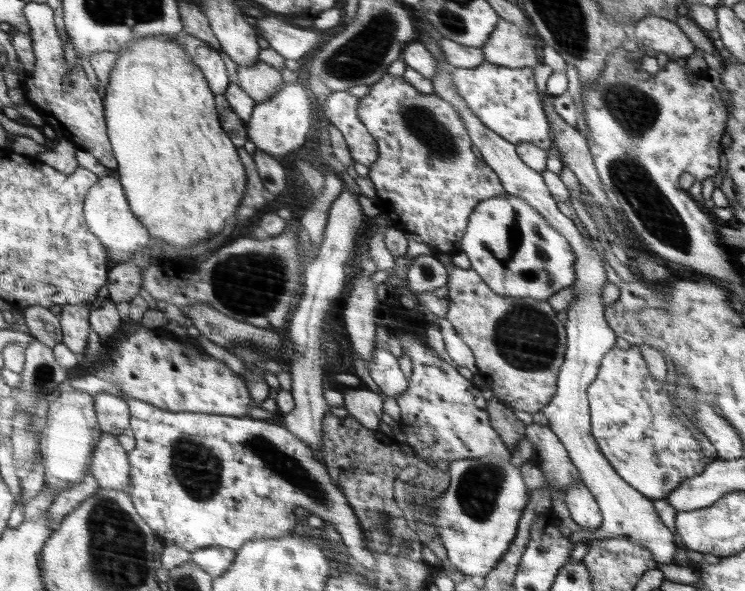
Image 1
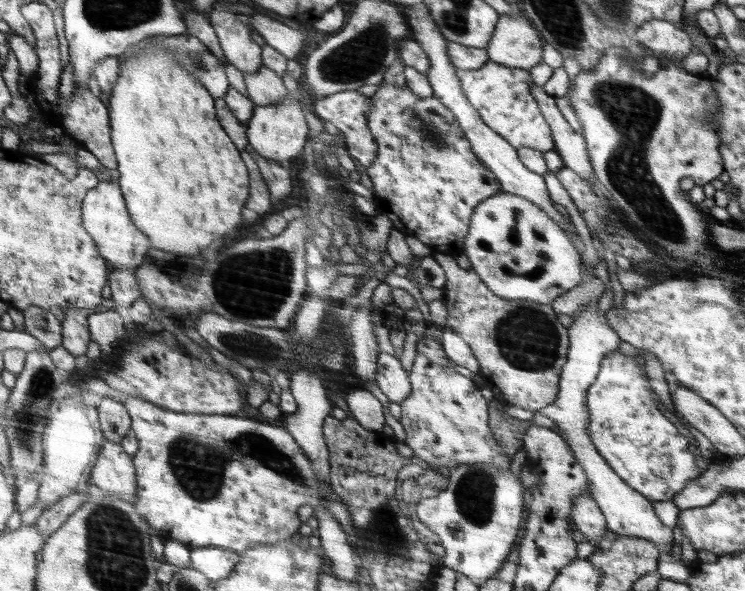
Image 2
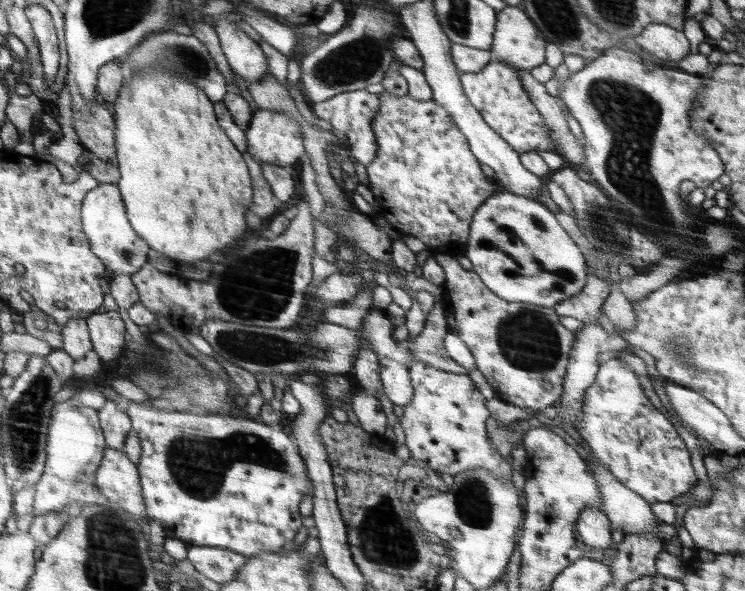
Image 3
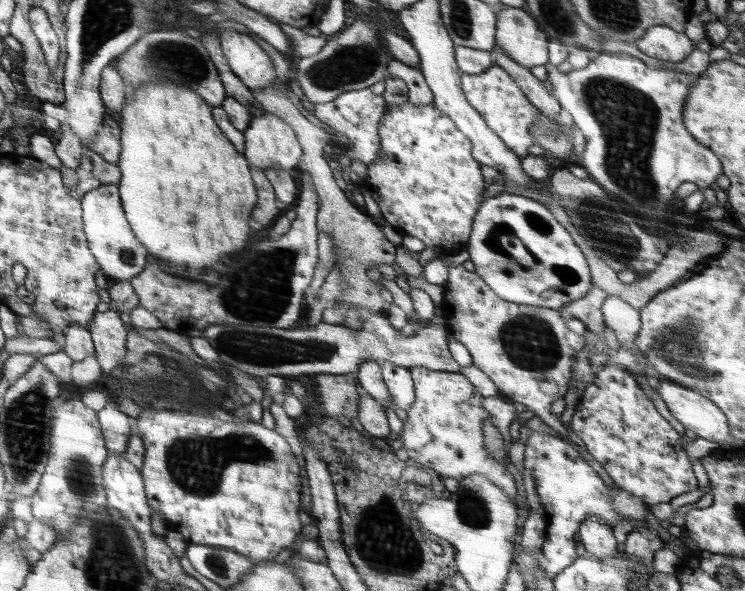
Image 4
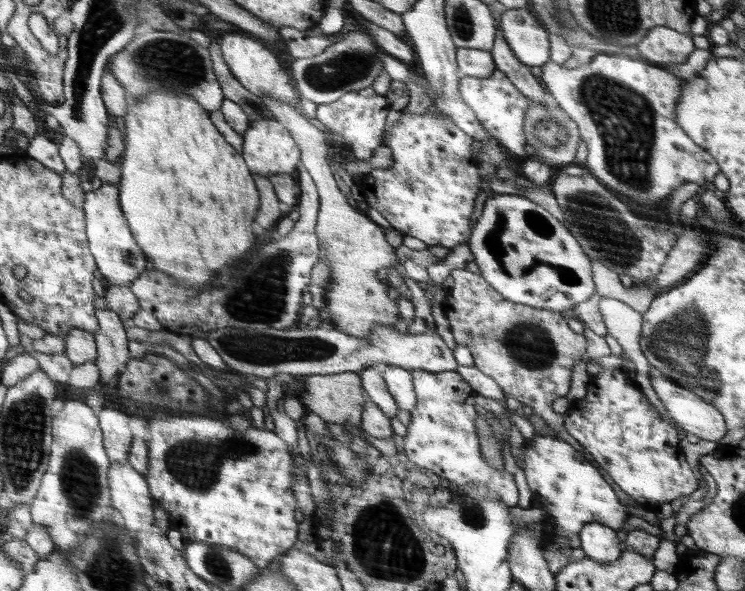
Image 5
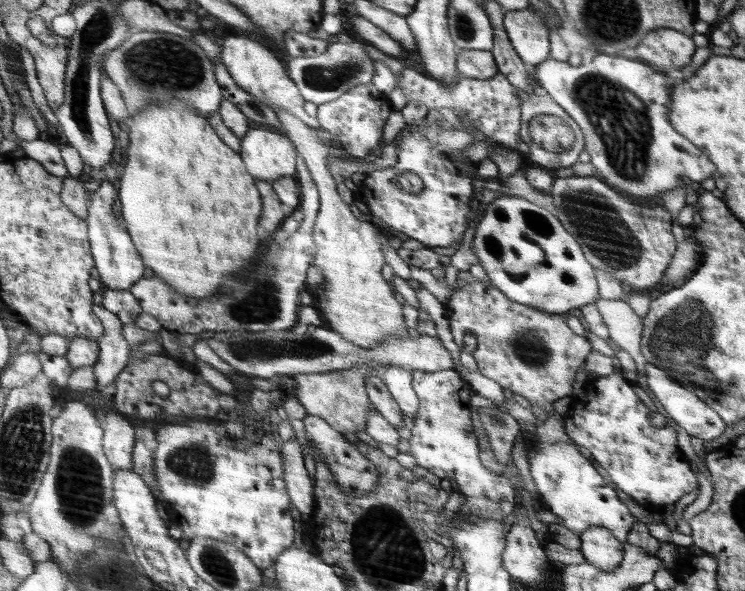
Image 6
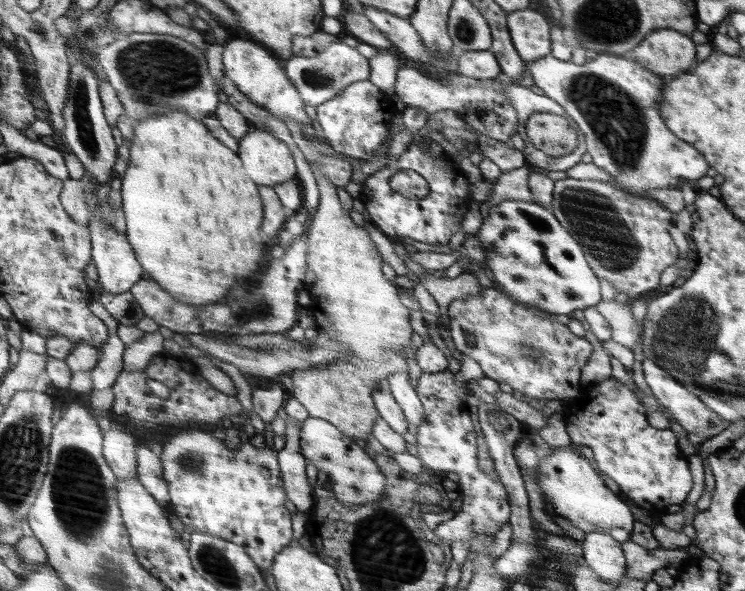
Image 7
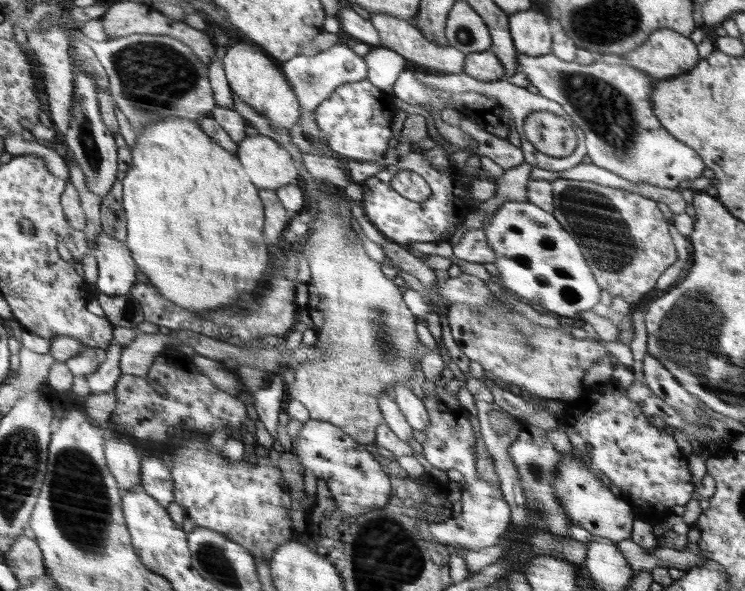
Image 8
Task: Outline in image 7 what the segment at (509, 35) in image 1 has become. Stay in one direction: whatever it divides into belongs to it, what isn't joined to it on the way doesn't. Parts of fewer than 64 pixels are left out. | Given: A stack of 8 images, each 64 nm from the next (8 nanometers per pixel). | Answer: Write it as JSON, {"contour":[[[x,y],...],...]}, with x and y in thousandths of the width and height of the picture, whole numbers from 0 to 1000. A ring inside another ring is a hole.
{"contour":[[[717,17],[681,22],[681,44],[698,98],[707,105],[736,96],[738,83],[738,44],[730,25]]]}

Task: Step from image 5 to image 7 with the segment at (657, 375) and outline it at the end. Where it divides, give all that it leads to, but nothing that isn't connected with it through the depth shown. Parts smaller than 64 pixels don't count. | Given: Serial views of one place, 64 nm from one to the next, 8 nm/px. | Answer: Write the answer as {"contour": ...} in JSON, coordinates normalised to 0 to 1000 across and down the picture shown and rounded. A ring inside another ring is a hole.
{"contour":[[[870,606],[864,607],[862,623],[866,643],[879,673],[889,687],[899,694],[903,711],[915,721],[929,743],[936,743],[941,748],[948,746],[950,741],[966,734],[966,731],[979,721],[979,716],[972,707],[968,707],[958,694],[953,694],[936,670],[926,667],[923,660],[918,660],[902,636],[894,633],[894,626],[889,626],[886,619],[881,619],[875,609],[870,609]]]}

